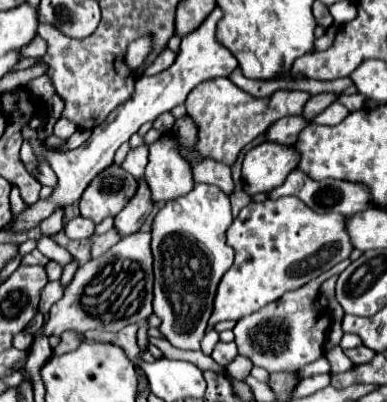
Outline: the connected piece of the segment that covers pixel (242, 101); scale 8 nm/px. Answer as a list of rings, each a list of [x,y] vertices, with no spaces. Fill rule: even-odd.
[[[212,78],[208,82],[202,82],[186,98],[188,116],[192,118],[194,126],[198,128],[198,142],[194,144],[194,148],[184,148],[178,142],[180,154],[190,164],[212,158],[216,162],[232,166],[236,162],[240,150],[248,142],[252,142],[256,136],[264,134],[272,126],[272,122],[276,122],[284,116],[302,114],[302,108],[308,98],[310,98],[310,94],[286,92],[286,90],[280,90],[280,92],[272,94],[270,98],[254,98],[254,96],[246,94],[244,90],[240,90],[236,84],[232,84],[228,78]]]

